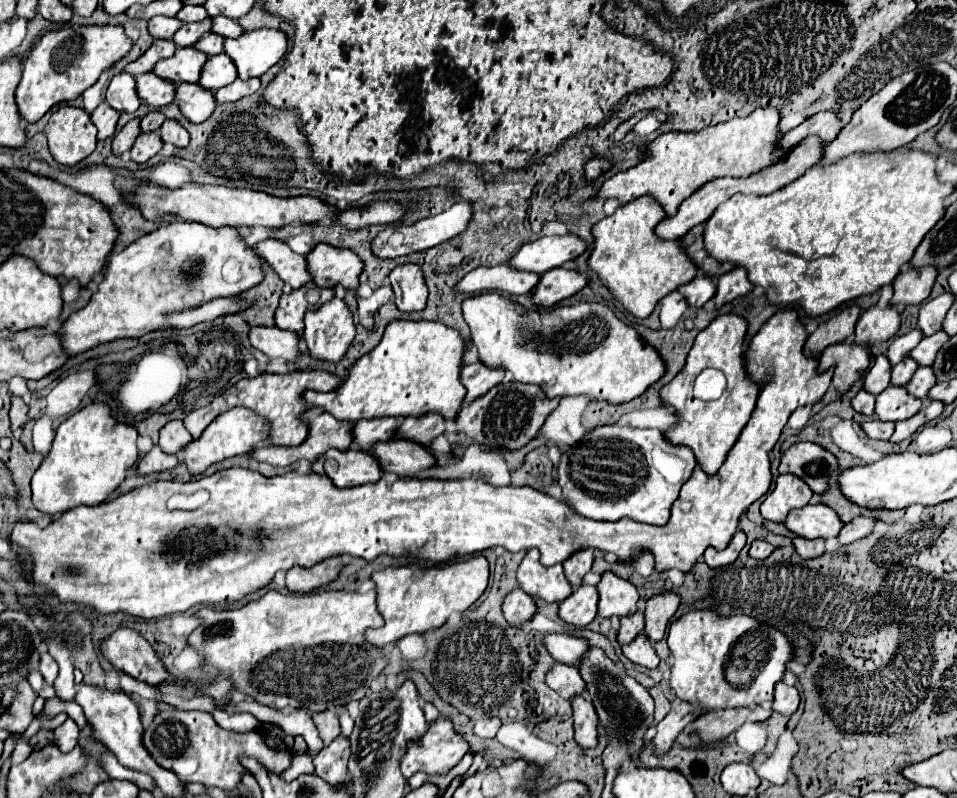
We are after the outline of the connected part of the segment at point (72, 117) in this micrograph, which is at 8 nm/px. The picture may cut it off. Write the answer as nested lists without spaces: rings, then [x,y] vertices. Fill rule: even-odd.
[[[61,106],[45,128],[49,150],[59,164],[75,166],[95,150],[97,128],[83,108]]]

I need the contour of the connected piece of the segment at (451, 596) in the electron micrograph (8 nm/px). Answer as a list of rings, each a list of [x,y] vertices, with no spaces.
[[[473,556],[445,566],[399,566],[385,568],[371,576],[377,590],[377,608],[385,624],[381,628],[369,628],[365,640],[377,648],[395,642],[413,632],[429,632],[447,622],[453,612],[465,612],[487,588],[489,568],[485,556]]]

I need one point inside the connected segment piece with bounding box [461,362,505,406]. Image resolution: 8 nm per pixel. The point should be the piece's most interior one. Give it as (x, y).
(477, 378)

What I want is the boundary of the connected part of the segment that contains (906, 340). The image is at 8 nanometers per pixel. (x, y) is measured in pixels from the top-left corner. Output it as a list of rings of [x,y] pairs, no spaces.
[[[917,328],[917,330],[911,330],[909,334],[897,336],[897,338],[891,342],[889,350],[887,350],[887,358],[891,360],[893,366],[899,364],[905,356],[909,356],[909,352],[911,352],[921,340],[923,340],[923,332],[919,332],[919,328]]]

